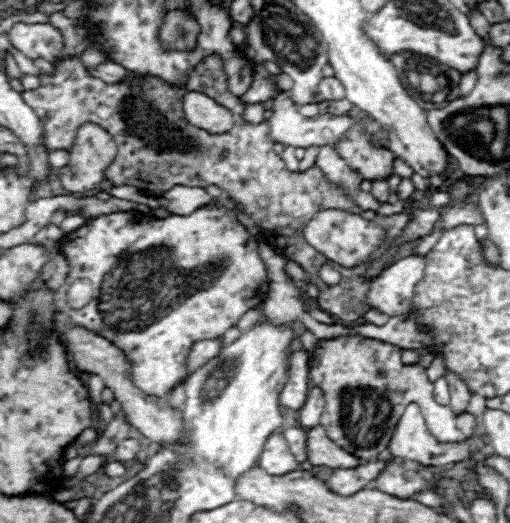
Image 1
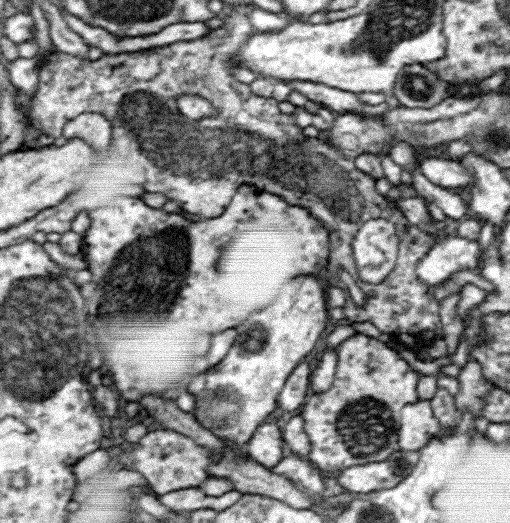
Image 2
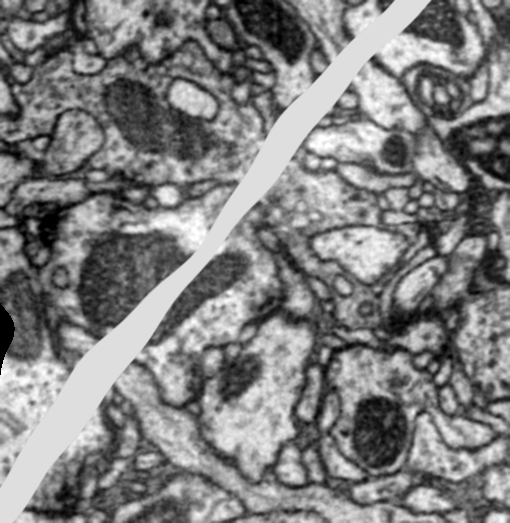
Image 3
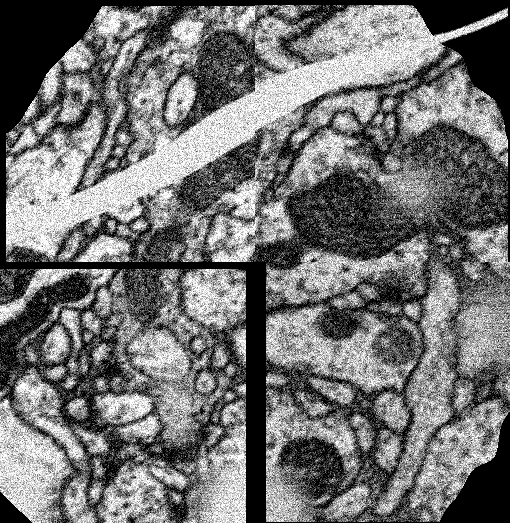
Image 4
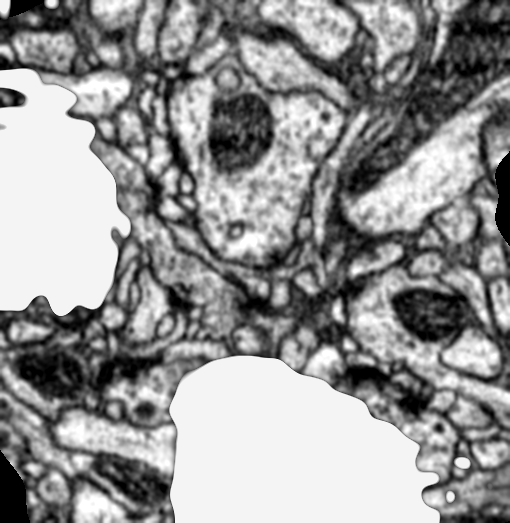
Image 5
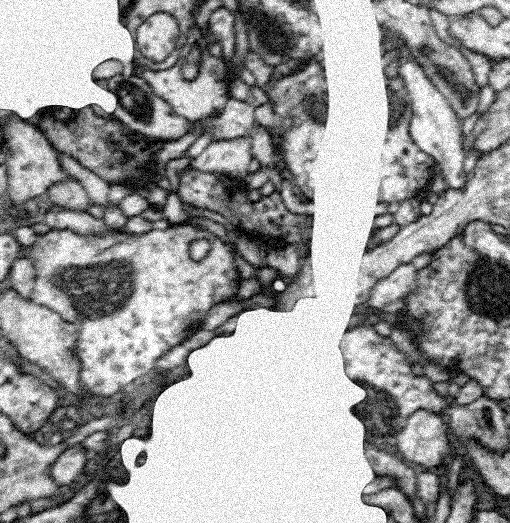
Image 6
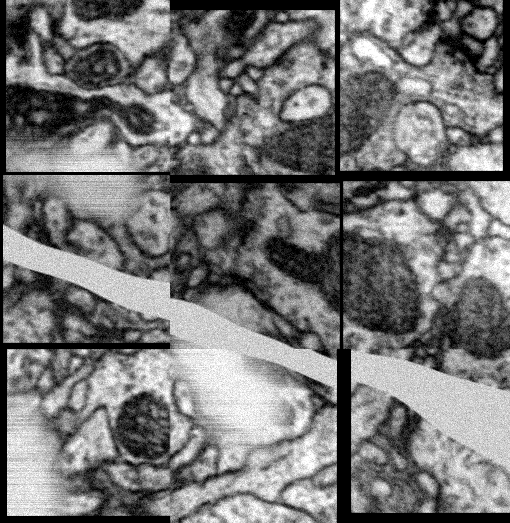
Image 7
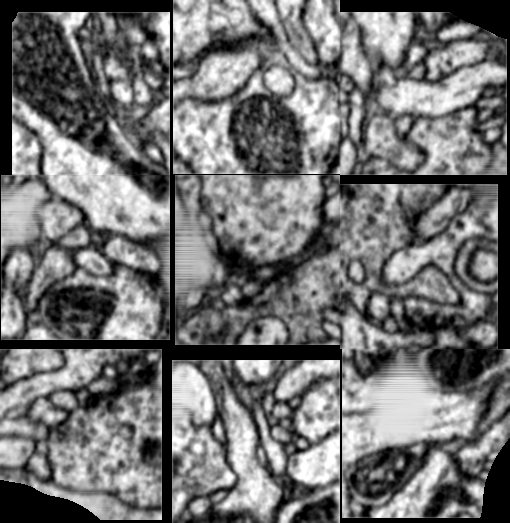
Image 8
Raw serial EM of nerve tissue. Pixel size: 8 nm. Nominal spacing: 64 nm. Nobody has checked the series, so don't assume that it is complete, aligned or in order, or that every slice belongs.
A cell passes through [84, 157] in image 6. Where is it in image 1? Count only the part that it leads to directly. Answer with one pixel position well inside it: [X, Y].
[143, 125]

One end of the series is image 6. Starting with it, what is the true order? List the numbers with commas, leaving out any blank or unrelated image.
6, 5, 8, 1, 3, 7, 4, 2

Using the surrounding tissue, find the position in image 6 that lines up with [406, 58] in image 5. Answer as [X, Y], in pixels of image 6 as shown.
[66, 470]

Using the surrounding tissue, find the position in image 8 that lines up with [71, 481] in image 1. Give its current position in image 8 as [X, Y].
[111, 32]

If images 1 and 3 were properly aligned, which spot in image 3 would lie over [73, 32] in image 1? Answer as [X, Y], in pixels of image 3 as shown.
[70, 29]

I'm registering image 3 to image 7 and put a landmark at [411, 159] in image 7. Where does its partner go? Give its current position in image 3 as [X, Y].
[80, 161]

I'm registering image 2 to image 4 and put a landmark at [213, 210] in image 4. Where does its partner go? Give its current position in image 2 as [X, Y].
[241, 175]

